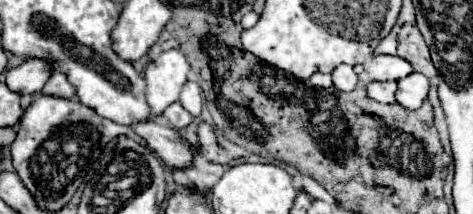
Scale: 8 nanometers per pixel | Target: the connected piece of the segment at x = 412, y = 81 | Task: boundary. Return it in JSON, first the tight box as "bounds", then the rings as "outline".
{"bounds":[395,73,429,109],"outline":[[[411,73],[405,79],[397,81],[399,89],[395,93],[395,99],[405,109],[419,109],[429,93],[429,79],[421,73]]]}

